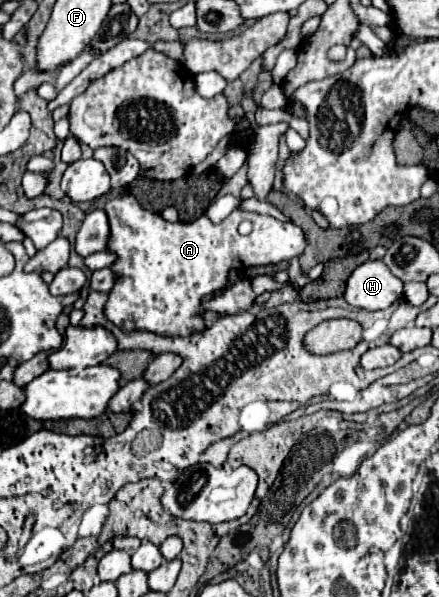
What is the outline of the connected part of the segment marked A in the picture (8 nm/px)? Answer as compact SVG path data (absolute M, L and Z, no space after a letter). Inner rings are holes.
M126 193L122 197L114 197L104 207L108 221L110 221L110 241L108 249L118 255L118 261L112 269L118 273L116 285L110 291L108 303L104 307L104 315L118 325L122 331L144 329L160 335L190 335L194 331L204 329L202 313L202 299L220 291L226 285L230 269L242 269L252 265L274 265L280 261L290 261L302 255L306 247L306 237L302 229L294 223L282 223L270 215L258 215L248 211L232 211L222 223L214 225L208 217L198 217L192 223L170 223L164 221L160 215L144 209L134 195ZM242 221L252 223L250 235L240 235L238 225Z

